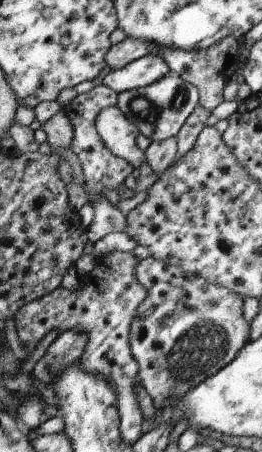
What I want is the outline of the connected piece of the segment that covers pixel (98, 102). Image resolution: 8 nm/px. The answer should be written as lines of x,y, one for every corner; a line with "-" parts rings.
95,83
95,87
86,93
76,95
68,104
66,110
66,118
70,121
72,128
72,142
70,142
70,150
74,153
74,156
80,160
80,166
82,166
82,180
84,180
84,192
86,194
86,200
94,202
96,198
100,198
102,190
104,188
110,188
114,190
116,186
120,186
124,182
124,178
132,172
133,168
124,160
118,156
114,156
100,140
96,128
94,128
94,120
98,116
98,112
106,106
114,106
116,104
116,96
111,88

